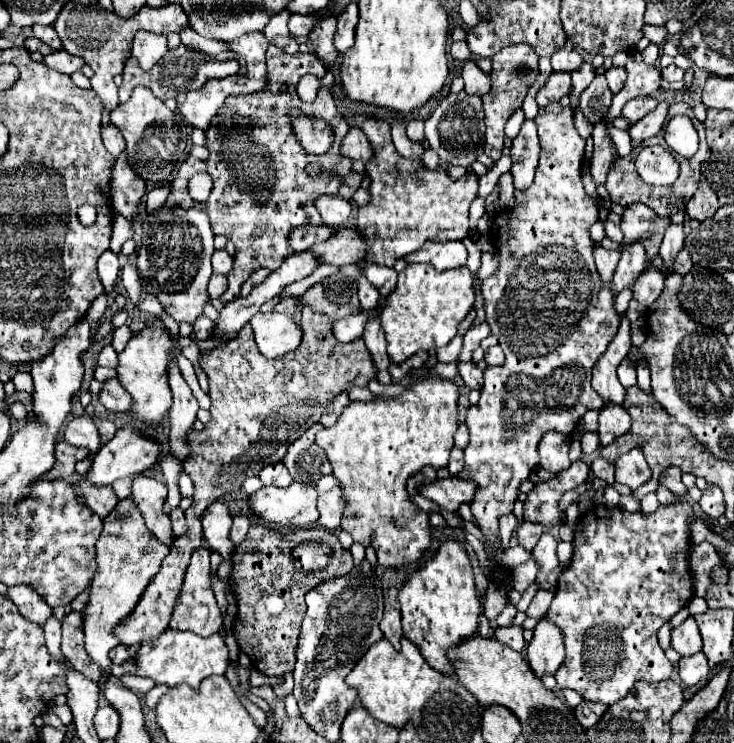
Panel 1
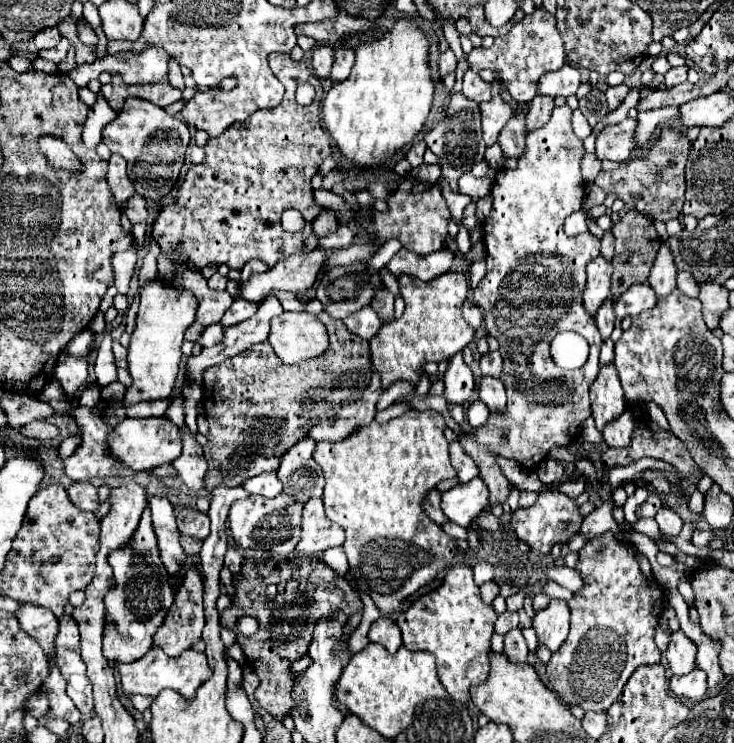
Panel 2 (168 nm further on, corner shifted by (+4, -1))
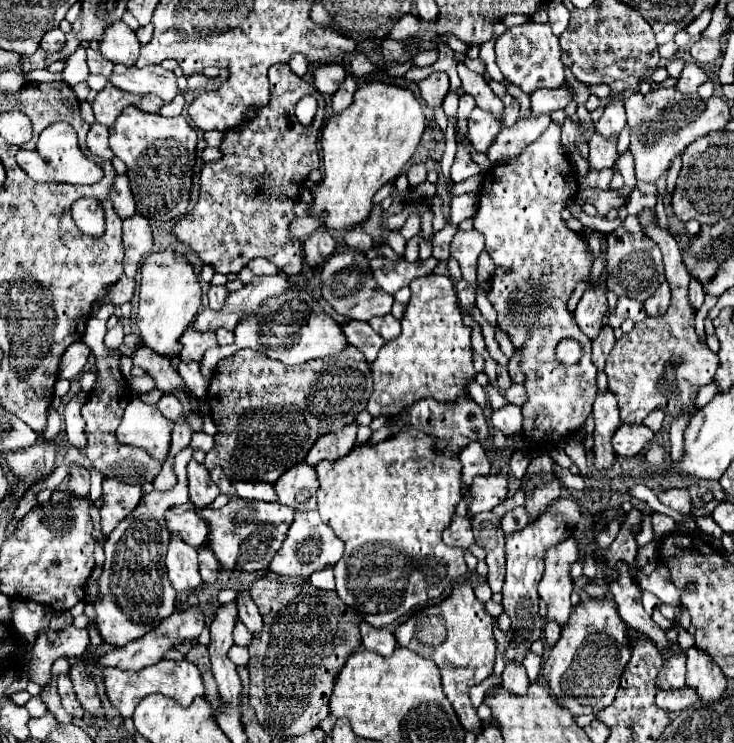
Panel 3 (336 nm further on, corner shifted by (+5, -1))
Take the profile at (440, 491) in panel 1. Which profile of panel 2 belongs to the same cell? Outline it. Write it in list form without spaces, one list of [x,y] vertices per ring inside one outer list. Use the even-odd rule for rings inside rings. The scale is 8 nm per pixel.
[[[480,477],[468,483],[456,483],[442,493],[442,511],[454,523],[468,527],[470,519],[486,509],[486,485]]]

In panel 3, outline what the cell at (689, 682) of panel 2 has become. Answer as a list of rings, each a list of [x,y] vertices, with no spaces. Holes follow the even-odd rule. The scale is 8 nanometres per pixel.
[[[683,687],[681,691],[657,691],[657,707],[661,707],[667,713],[673,711],[683,711],[685,707],[691,707],[693,703],[697,703],[697,695],[693,695],[693,691],[689,691],[689,687]]]

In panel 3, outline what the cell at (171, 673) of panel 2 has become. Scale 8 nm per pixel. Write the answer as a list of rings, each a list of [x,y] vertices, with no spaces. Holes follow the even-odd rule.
[[[181,659],[181,661],[159,661],[157,665],[145,667],[141,671],[121,671],[107,667],[103,671],[103,683],[105,683],[105,695],[109,697],[111,705],[119,711],[121,719],[129,719],[133,715],[133,709],[139,705],[139,701],[151,693],[161,693],[165,697],[175,699],[183,707],[187,707],[195,697],[203,695],[203,681],[199,669]]]

